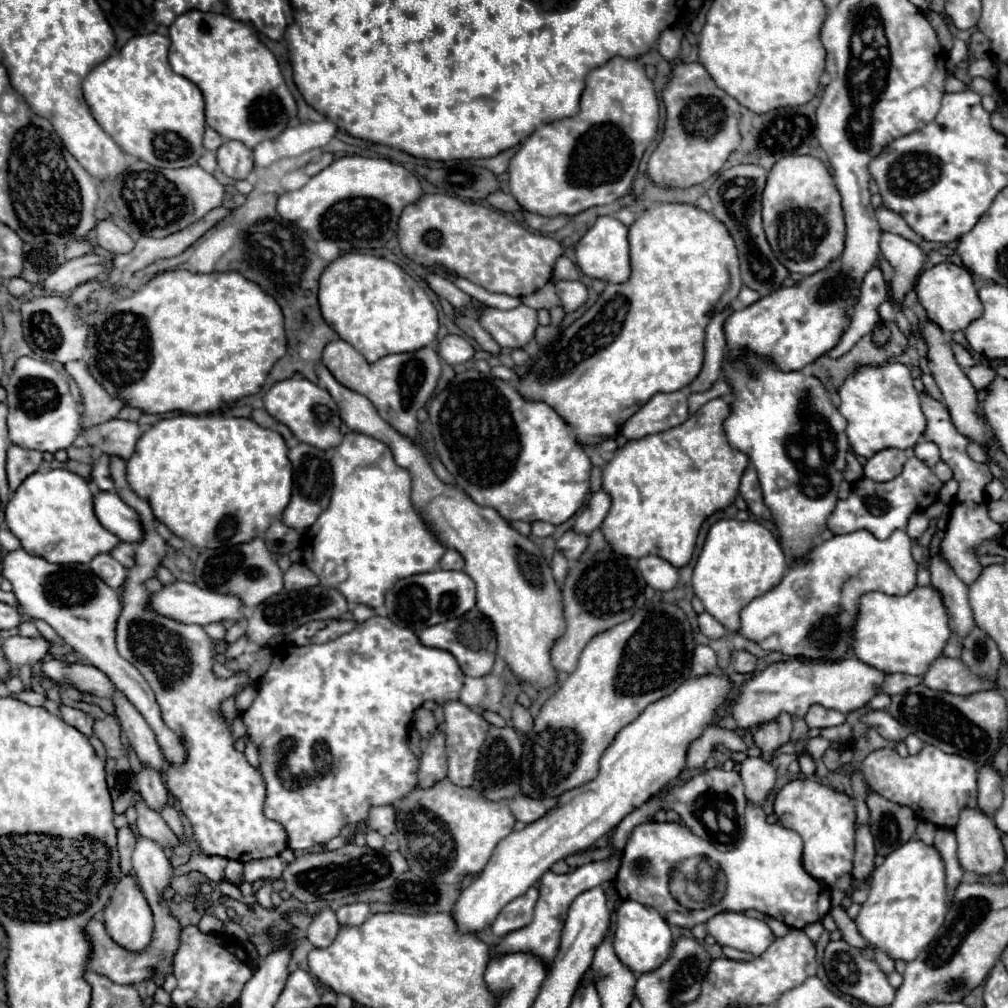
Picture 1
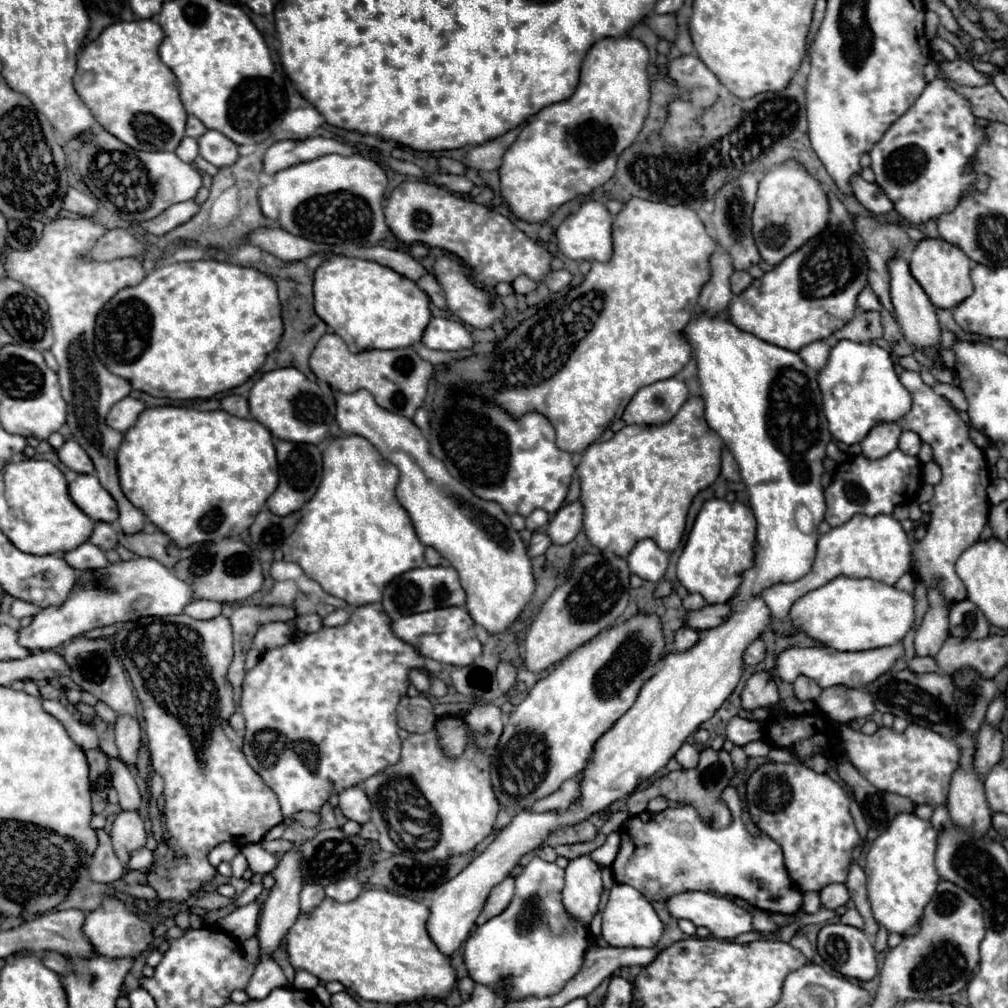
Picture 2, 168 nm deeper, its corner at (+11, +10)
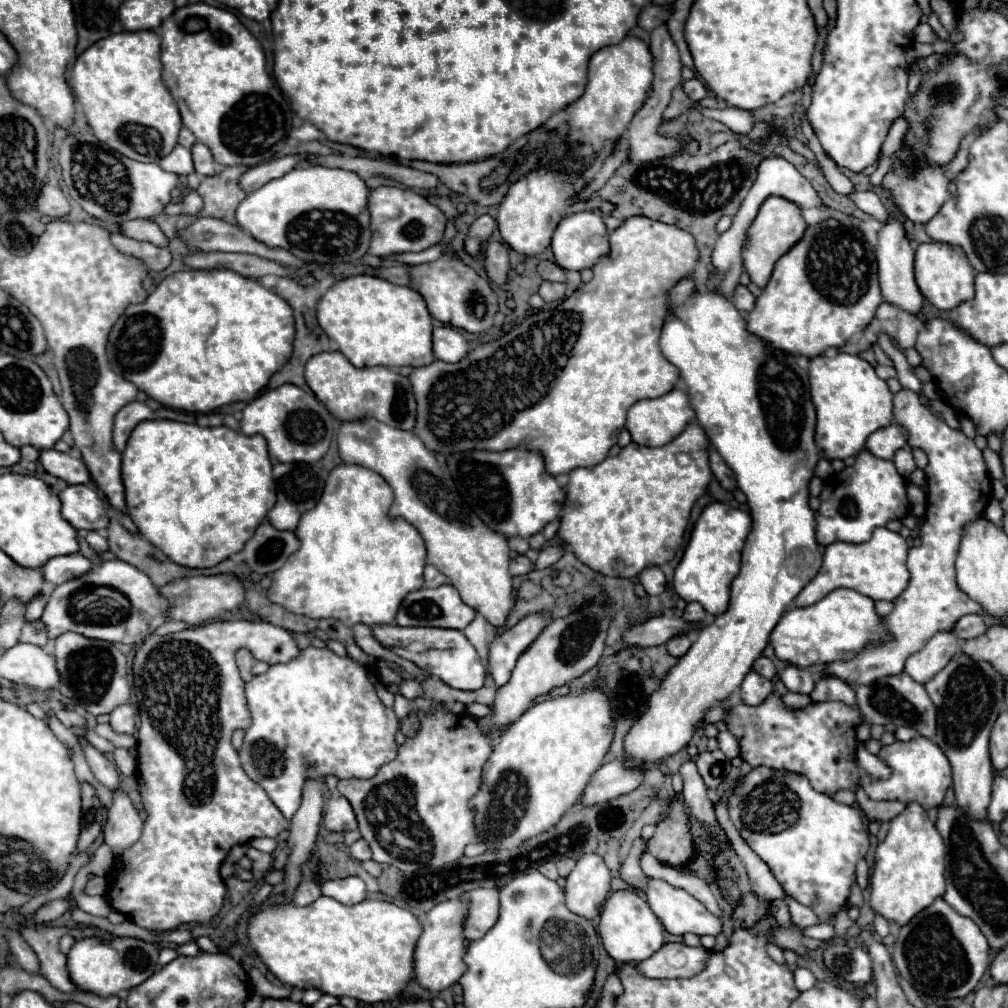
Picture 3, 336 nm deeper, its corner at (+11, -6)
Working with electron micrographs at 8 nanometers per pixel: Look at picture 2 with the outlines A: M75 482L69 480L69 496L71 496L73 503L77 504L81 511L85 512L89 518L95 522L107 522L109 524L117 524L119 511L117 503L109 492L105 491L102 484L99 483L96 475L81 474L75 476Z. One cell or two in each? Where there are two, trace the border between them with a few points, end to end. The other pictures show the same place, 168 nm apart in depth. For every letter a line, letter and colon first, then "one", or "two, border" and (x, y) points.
A: one

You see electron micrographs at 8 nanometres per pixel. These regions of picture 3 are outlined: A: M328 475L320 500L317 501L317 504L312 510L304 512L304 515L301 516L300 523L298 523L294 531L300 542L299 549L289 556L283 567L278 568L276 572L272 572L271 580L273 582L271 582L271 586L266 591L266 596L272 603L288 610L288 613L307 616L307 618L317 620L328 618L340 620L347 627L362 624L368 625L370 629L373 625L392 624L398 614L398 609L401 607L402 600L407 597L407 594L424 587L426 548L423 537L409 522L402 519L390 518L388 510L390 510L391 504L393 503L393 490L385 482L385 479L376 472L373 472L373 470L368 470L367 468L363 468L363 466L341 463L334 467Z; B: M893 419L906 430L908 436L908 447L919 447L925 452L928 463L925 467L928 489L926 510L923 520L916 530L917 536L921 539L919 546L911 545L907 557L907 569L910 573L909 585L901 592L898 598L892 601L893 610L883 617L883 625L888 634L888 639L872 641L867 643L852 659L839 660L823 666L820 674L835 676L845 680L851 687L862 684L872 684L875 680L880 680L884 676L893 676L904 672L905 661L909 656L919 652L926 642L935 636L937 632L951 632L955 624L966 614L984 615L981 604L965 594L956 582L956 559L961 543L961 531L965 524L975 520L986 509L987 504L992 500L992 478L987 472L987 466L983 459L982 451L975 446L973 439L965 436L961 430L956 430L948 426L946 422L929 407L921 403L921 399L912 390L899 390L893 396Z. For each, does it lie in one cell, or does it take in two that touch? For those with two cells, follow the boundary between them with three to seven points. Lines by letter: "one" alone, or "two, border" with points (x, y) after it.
A: one
B: one

